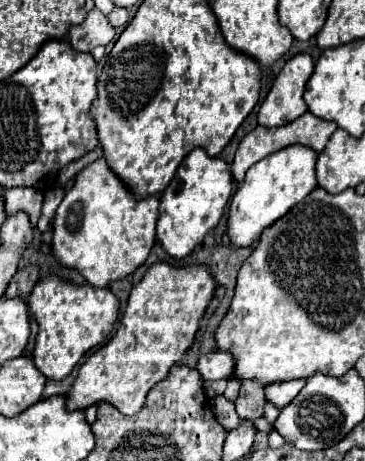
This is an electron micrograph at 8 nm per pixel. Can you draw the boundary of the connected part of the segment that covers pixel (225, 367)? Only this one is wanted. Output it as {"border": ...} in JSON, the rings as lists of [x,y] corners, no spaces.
{"border":[[[210,352],[200,356],[198,372],[204,380],[230,380],[234,372],[234,358],[228,352]]]}

